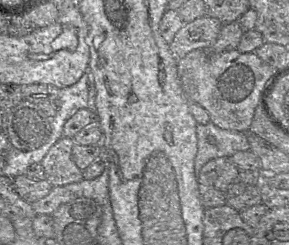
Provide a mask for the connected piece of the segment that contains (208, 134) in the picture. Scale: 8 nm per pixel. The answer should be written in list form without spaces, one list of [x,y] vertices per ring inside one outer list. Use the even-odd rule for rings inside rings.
[[[212,122],[197,125],[197,154],[194,171],[198,181],[201,168],[210,160],[231,157],[236,152],[248,151],[246,132],[221,129]]]

